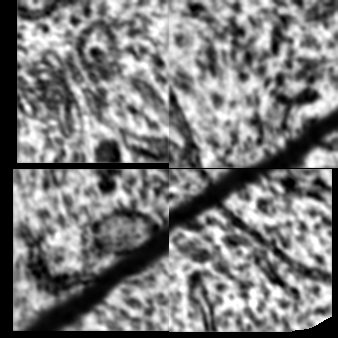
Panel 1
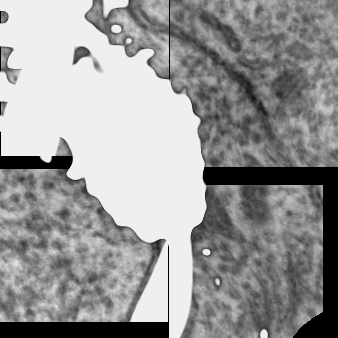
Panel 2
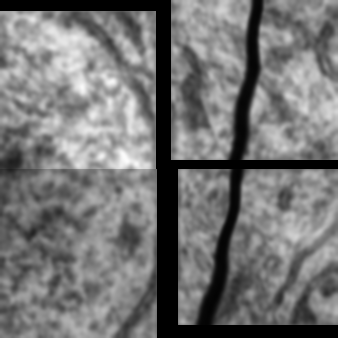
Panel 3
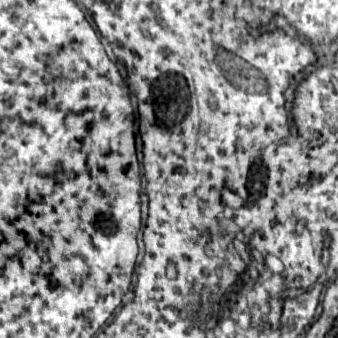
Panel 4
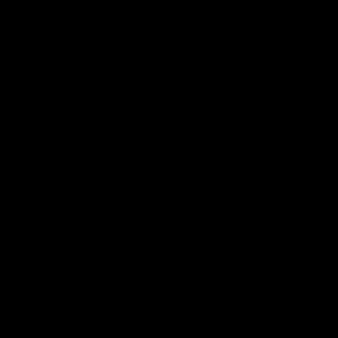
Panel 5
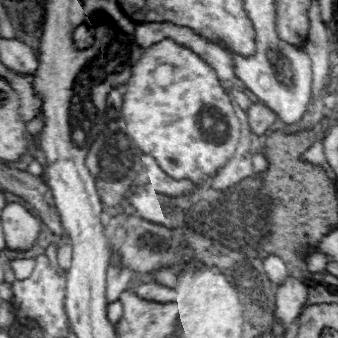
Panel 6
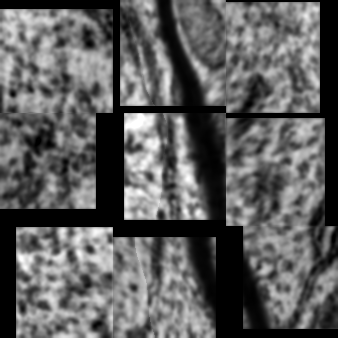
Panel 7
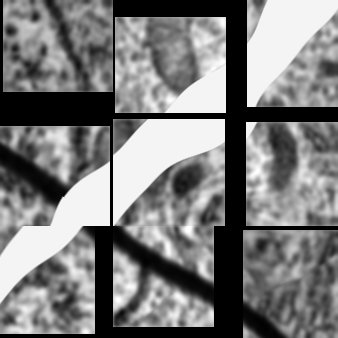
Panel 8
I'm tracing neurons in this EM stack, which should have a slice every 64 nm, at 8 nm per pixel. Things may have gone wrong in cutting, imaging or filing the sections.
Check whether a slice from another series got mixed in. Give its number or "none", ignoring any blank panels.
6

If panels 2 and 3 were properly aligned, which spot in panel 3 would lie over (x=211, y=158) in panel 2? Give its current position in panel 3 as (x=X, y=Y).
(x=91, y=160)

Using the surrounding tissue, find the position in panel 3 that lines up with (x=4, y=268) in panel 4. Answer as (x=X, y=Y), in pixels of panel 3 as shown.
(x=21, y=278)

